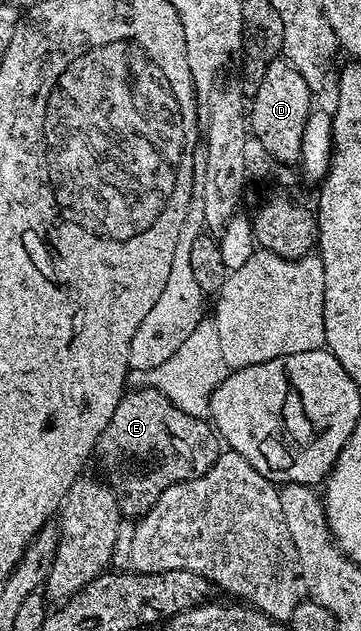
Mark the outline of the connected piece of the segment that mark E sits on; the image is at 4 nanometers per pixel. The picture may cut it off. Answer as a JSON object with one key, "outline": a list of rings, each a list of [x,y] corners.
{"outline":[[[131,389],[122,395],[120,404],[116,404],[116,412],[112,412],[112,420],[108,420],[96,447],[96,462],[98,458],[98,466],[103,470],[101,473],[118,497],[118,506],[123,515],[127,519],[132,518],[131,520],[138,520],[148,513],[160,494],[170,485],[192,480],[208,472],[220,453],[220,439],[206,418],[197,418],[184,412],[175,402],[169,402],[159,390],[145,389]]]}

